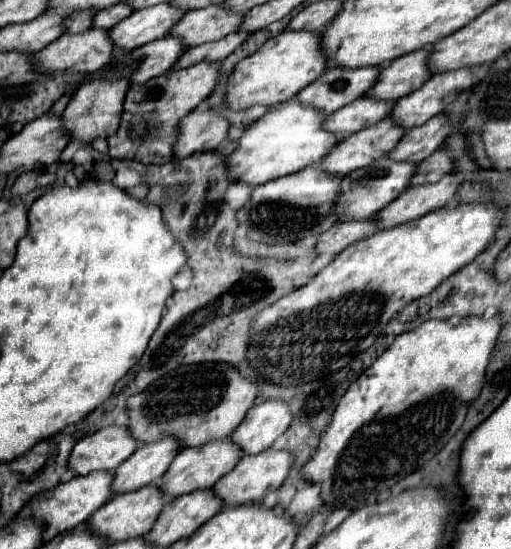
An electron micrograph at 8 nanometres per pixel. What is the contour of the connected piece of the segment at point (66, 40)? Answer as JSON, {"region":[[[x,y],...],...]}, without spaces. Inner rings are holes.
{"region":[[[89,28],[89,30],[79,32],[79,34],[67,32],[59,40],[45,46],[43,50],[37,52],[35,64],[41,72],[69,72],[69,74],[71,72],[87,72],[87,74],[93,74],[95,70],[99,70],[111,62],[113,50],[115,50],[115,44],[109,38],[107,28]]]}

